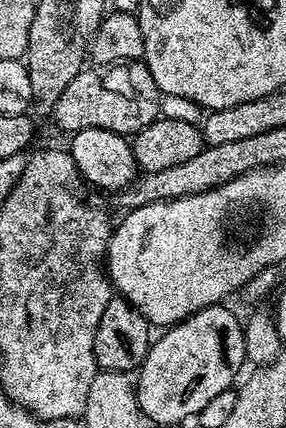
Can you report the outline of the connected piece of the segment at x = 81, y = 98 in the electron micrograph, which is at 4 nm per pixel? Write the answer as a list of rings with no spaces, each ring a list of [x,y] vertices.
[[[129,60],[107,66],[85,67],[62,90],[54,109],[54,117],[68,134],[83,128],[101,128],[129,138],[161,119],[162,93],[150,74],[148,65],[140,60]]]

